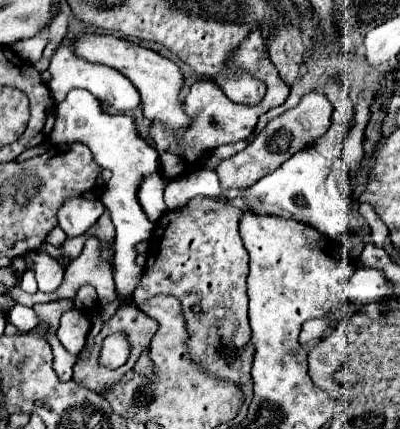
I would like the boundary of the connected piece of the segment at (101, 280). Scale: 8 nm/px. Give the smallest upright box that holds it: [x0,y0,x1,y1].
[57,237,115,305]

